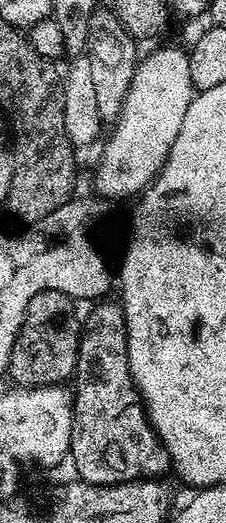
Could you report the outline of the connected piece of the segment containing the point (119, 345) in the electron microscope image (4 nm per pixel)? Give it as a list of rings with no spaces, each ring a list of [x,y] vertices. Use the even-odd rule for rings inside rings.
[[[100,302],[85,319],[79,332],[79,352],[75,362],[73,376],[73,406],[71,408],[71,450],[70,462],[75,462],[75,471],[80,480],[88,483],[95,479],[95,467],[103,467],[103,463],[111,463],[115,471],[107,471],[111,479],[119,479],[123,483],[123,475],[134,475],[136,480],[148,477],[159,477],[163,470],[172,466],[171,458],[164,450],[159,436],[147,422],[147,412],[140,400],[139,391],[131,380],[129,357],[127,356],[127,326],[122,306],[118,302]]]

